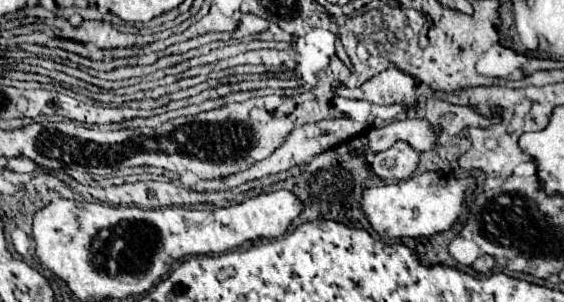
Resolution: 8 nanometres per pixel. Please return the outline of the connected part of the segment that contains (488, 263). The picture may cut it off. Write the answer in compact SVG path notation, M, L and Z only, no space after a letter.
M479 256L479 258L471 264L471 268L473 268L475 272L479 272L479 274L489 274L489 272L493 270L493 266L495 266L495 262L493 262L491 256Z

